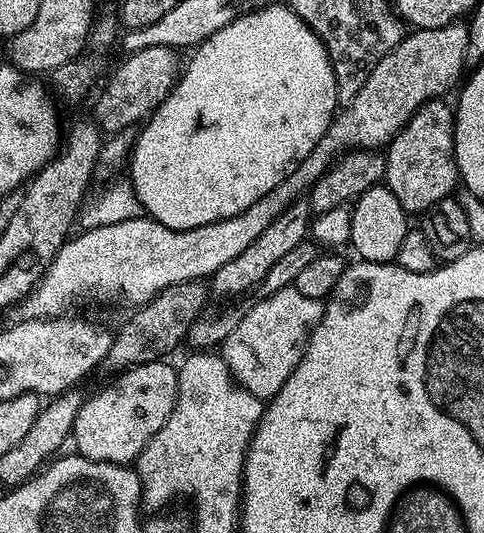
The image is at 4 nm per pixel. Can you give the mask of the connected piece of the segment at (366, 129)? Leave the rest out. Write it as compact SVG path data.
M463 23L408 32L403 42L393 51L389 51L389 55L385 55L385 59L381 59L377 67L373 67L369 79L365 79L365 87L357 91L355 98L331 122L331 126L325 131L317 147L309 151L309 155L305 155L301 164L284 181L277 183L277 187L273 187L269 195L253 203L253 207L241 211L241 215L233 215L229 219L221 219L217 223L192 229L170 229L157 223L152 217L140 215L133 219L125 219L125 223L109 223L105 227L83 229L79 234L76 232L74 236L64 241L35 290L18 306L17 312L20 313L18 316L29 321L59 319L66 314L63 312L66 311L67 305L83 295L116 298L131 305L130 307L138 307L152 301L158 293L165 291L165 287L173 287L177 283L186 281L209 279L221 267L225 267L229 259L237 259L237 255L241 255L241 251L245 251L245 247L249 247L249 243L253 243L253 239L257 239L257 235L261 235L261 231L265 231L265 227L269 227L269 223L277 219L277 215L281 215L294 201L300 200L311 190L317 183L317 179L321 179L321 175L327 173L340 155L357 149L382 150L390 145L409 118L424 103L442 98L447 95L443 93L449 92L451 88L454 90L465 73L465 47L468 43L467 26Z

